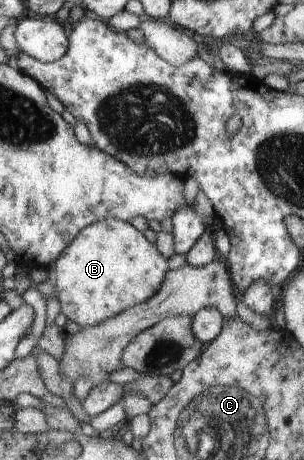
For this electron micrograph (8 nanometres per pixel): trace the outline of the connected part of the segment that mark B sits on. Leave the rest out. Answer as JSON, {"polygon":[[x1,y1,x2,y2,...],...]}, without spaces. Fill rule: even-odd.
{"polygon":[[107,218,85,227,56,259,52,270,52,282,56,298,60,303,60,311,69,321,75,321,84,328,100,324,109,317,123,312,124,309,131,308,135,304,143,304,155,296,166,279,167,258,131,223,125,223,119,218]]}

